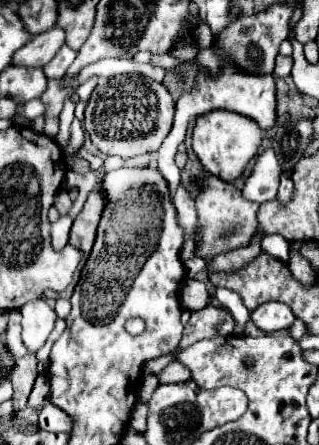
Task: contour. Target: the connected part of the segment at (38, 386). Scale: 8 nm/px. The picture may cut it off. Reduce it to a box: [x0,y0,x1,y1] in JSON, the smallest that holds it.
[28,376,50,406]

